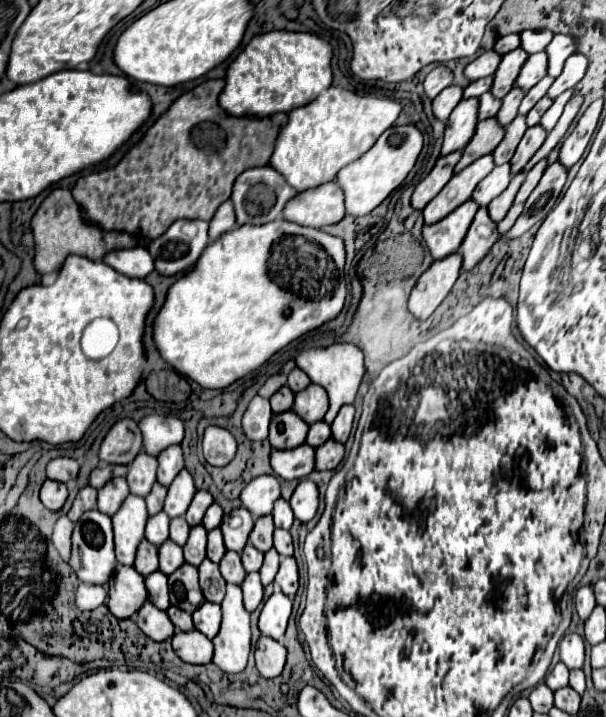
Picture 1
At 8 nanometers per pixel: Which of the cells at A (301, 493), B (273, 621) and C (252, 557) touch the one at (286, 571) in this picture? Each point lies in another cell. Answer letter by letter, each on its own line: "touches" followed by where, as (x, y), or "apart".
A: apart
B: touches (285, 594)
C: apart

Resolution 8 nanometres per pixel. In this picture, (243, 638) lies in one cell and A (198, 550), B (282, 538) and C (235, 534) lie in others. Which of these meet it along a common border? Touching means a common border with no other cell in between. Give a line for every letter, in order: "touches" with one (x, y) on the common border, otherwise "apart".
A: apart
B: apart
C: apart

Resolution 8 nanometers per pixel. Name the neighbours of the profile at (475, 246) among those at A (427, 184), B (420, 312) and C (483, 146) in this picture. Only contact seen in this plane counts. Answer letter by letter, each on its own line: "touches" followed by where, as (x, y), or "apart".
A: apart
B: touches (462, 259)
C: apart

